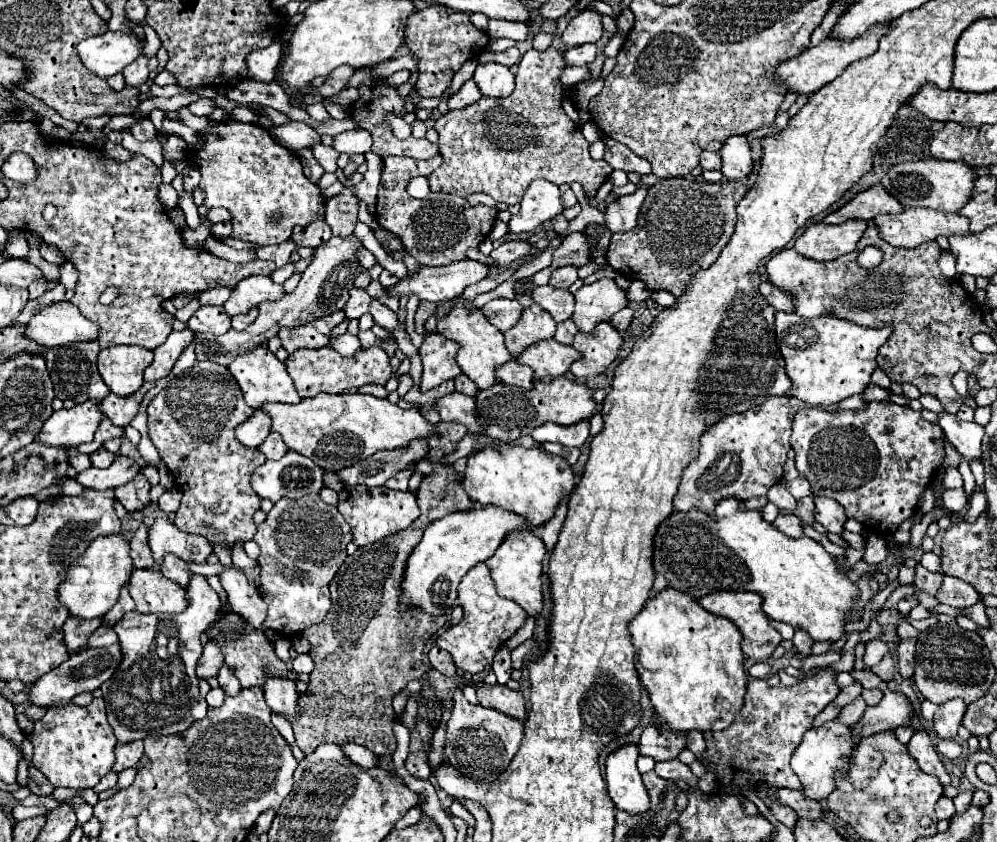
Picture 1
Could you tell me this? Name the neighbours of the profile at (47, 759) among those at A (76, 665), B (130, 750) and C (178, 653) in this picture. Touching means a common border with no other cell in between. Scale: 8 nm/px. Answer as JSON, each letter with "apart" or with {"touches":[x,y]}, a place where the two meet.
{"A":{"touches":[59,704]},"B":{"touches":[114,757]},"C":{"touches":[108,720]}}

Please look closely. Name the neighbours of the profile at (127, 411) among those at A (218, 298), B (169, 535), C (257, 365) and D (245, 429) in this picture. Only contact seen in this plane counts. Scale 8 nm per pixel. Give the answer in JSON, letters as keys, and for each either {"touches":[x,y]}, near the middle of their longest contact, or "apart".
{"A":"apart","B":"apart","C":"apart","D":"apart"}

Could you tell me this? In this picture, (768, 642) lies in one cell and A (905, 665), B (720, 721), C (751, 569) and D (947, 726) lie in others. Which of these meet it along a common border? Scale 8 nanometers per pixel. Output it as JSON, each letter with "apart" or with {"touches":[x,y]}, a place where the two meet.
{"A":"apart","B":{"touches":[729,620]},"C":{"touches":[742,590]},"D":"apart"}

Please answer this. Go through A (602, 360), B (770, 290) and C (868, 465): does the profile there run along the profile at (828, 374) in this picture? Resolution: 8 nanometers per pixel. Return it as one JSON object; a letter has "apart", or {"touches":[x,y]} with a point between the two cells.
{"A":"apart","B":{"touches":[785,311]},"C":{"touches":[820,406]}}

